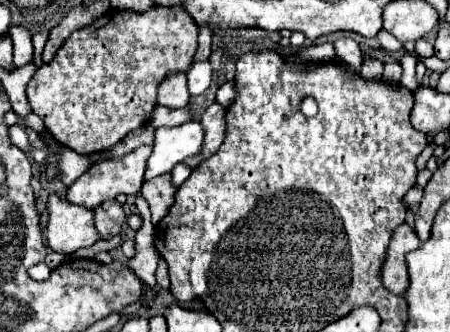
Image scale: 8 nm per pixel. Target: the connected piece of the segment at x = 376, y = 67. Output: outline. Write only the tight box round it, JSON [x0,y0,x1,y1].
[360,59,382,77]

